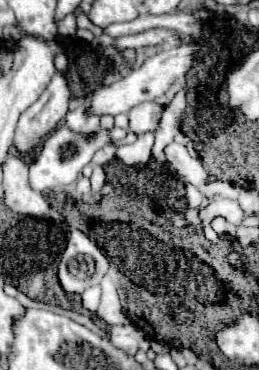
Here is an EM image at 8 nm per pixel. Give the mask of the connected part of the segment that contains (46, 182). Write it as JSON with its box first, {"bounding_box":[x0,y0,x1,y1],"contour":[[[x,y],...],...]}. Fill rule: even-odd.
{"bounding_box":[27,123,123,193],"contour":[[[61,123],[55,131],[51,131],[45,137],[45,141],[39,147],[39,151],[35,151],[27,159],[27,165],[29,165],[29,185],[35,191],[39,191],[39,193],[47,193],[51,189],[63,189],[63,187],[75,183],[77,177],[81,175],[81,169],[87,163],[91,163],[95,151],[101,149],[109,139],[121,139],[121,137],[123,137],[123,131],[121,129],[99,129],[93,135],[81,135],[81,133],[71,131],[65,123]],[[63,147],[73,147],[75,151],[71,155],[67,155],[63,151]]]}

